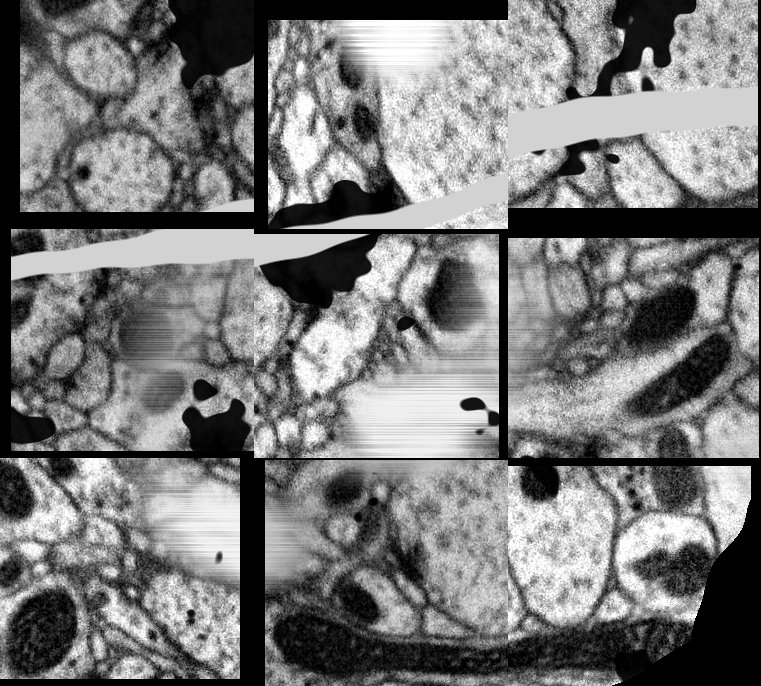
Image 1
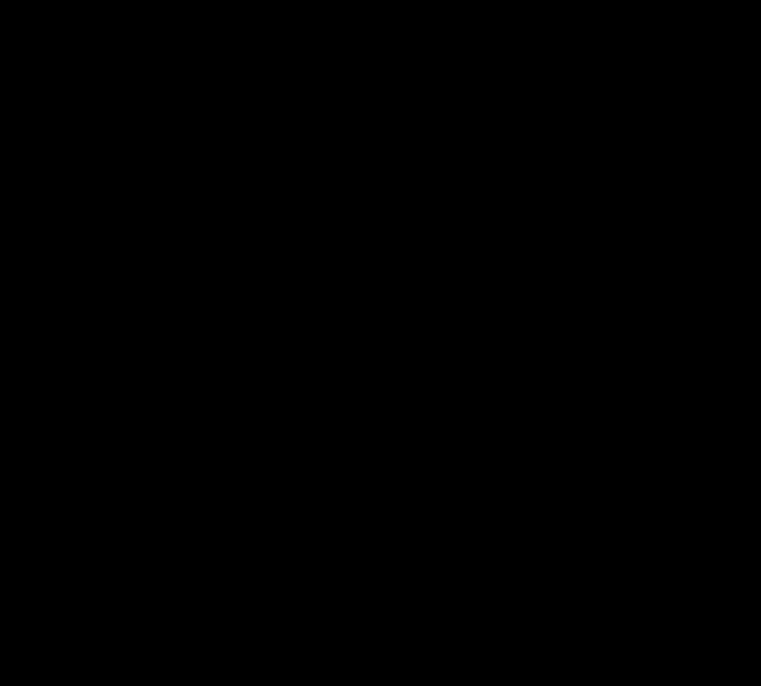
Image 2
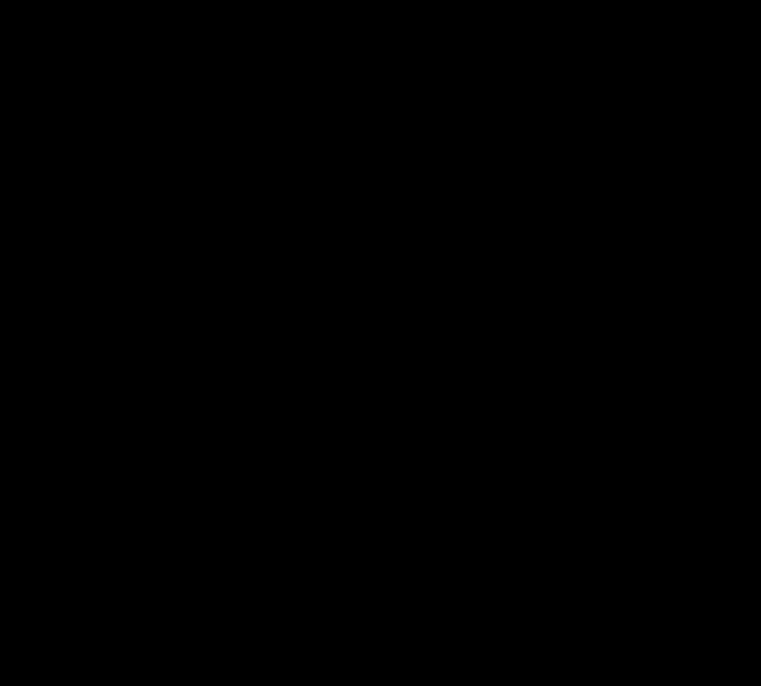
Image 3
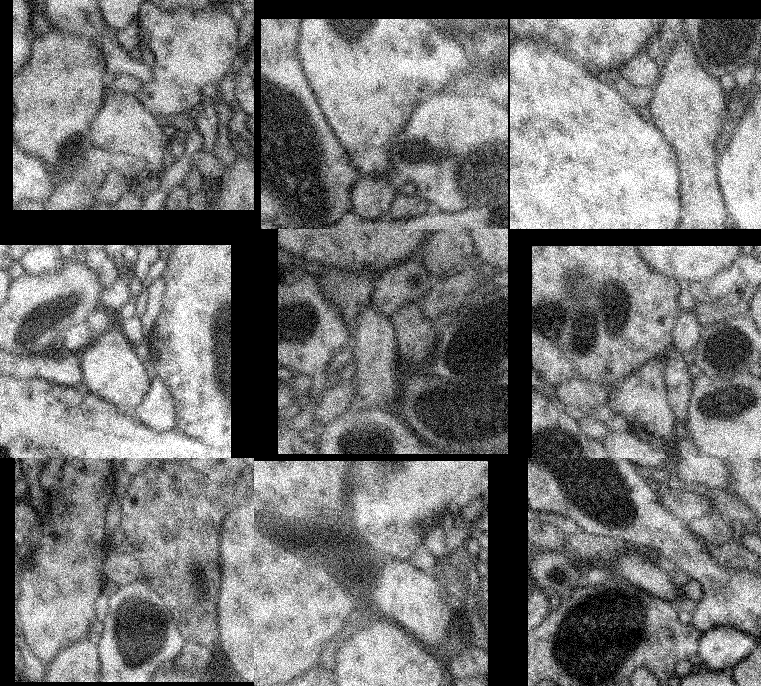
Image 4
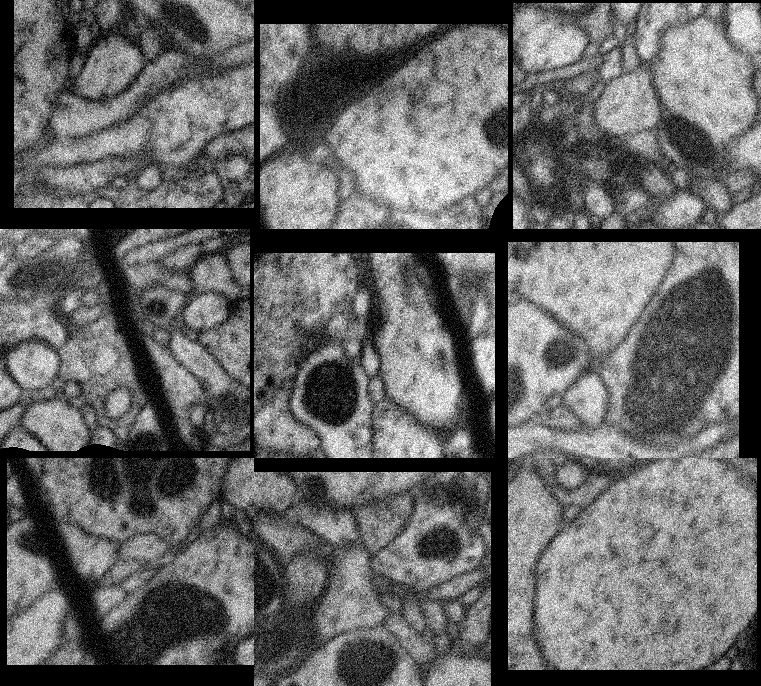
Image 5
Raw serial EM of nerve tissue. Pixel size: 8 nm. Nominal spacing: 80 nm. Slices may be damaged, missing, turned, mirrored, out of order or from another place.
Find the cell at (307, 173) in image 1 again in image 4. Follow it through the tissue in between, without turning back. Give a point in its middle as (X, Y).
(139, 637)

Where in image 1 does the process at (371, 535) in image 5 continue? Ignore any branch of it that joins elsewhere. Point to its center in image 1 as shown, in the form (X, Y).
(524, 245)

